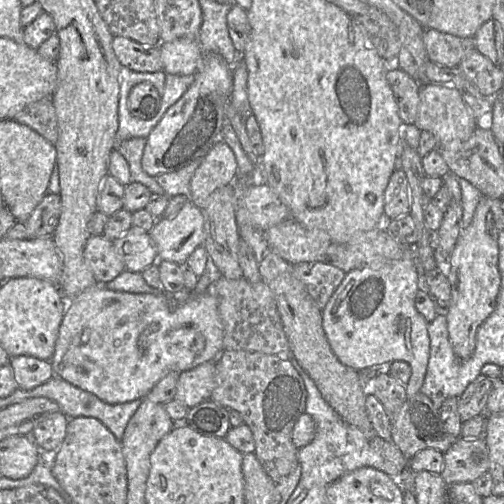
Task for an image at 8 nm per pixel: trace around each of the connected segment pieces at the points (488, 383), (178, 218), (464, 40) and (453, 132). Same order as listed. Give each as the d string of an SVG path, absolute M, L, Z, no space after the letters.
M481 374L466 388L458 400L458 413L462 423L485 414L489 395L501 382L501 377L487 377Z
M189 201L173 218L157 219L149 231L149 235L157 249L158 260L166 260L183 265L196 248L203 246L204 213L202 209L196 207Z
M424 29L423 42L429 59L449 68L457 68L467 53L476 49L474 37L458 37L435 29Z
M433 83L421 84L419 97L420 103L414 125L421 131L431 132L439 146L455 140L464 142L473 134L477 121L457 89Z

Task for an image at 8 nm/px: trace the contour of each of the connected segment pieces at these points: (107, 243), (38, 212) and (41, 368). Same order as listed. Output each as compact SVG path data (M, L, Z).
M102 234L90 236L85 244L83 256L98 284L110 282L125 270L113 241Z
M46 194L24 222L28 233L27 239L52 236L58 225L60 212L60 195Z
M19 355L9 360L18 388L30 390L38 387L54 376L49 360L42 360L33 356Z

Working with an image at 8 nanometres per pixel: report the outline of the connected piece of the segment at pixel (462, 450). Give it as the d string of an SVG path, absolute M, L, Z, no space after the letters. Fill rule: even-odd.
M458 438L444 453L444 467L440 475L448 486L472 483L489 471L489 450L483 439Z

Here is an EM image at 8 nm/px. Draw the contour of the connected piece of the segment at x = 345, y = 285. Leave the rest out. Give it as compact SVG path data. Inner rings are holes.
M404 257L346 273L344 280L321 311L323 329L331 349L345 366L358 372L366 372L379 370L395 361L404 361L410 365L412 374L406 385L407 398L420 393L430 356L428 322L415 307L415 298L421 287L422 277L413 257Z

